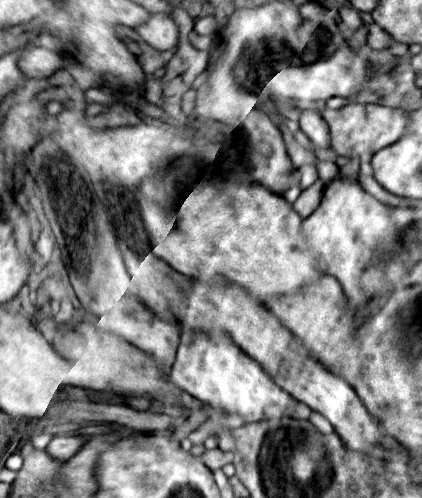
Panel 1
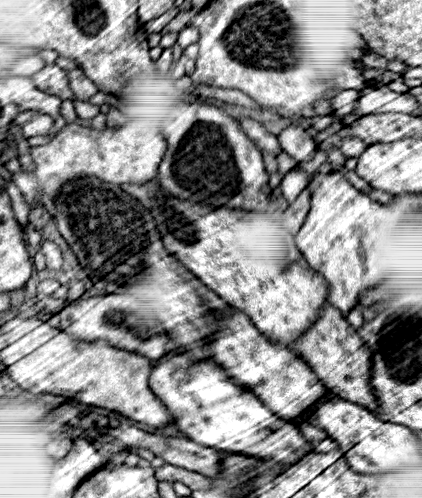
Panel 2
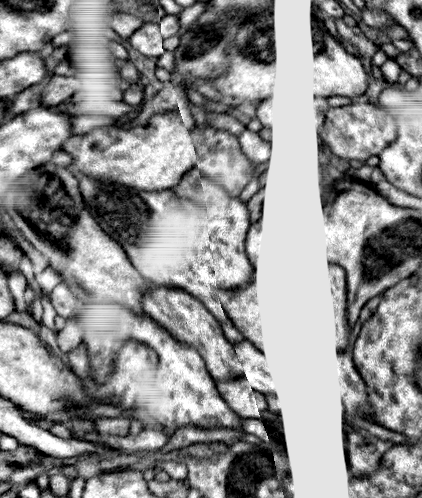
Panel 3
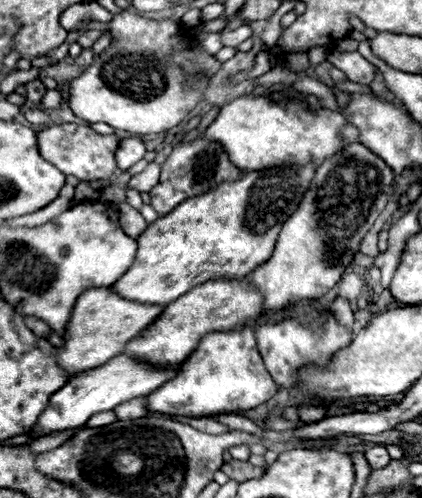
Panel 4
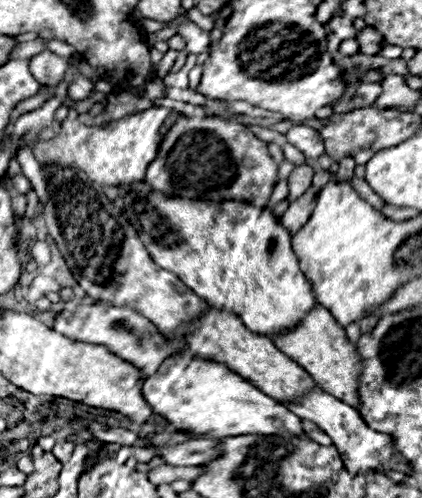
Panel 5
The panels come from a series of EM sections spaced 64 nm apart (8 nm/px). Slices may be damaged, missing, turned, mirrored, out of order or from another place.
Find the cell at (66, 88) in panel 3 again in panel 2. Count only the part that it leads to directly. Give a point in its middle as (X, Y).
(51, 79)

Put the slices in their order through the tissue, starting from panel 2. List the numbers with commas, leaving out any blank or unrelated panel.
2, 5, 1, 4, 3

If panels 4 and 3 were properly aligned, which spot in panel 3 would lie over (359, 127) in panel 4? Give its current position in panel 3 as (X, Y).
(44, 148)

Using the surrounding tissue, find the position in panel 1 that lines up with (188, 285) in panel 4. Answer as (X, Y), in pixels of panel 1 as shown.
(238, 276)

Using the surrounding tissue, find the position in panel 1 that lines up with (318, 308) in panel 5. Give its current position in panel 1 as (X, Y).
(329, 280)

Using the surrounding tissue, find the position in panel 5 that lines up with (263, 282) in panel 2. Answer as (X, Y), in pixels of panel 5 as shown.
(254, 288)

